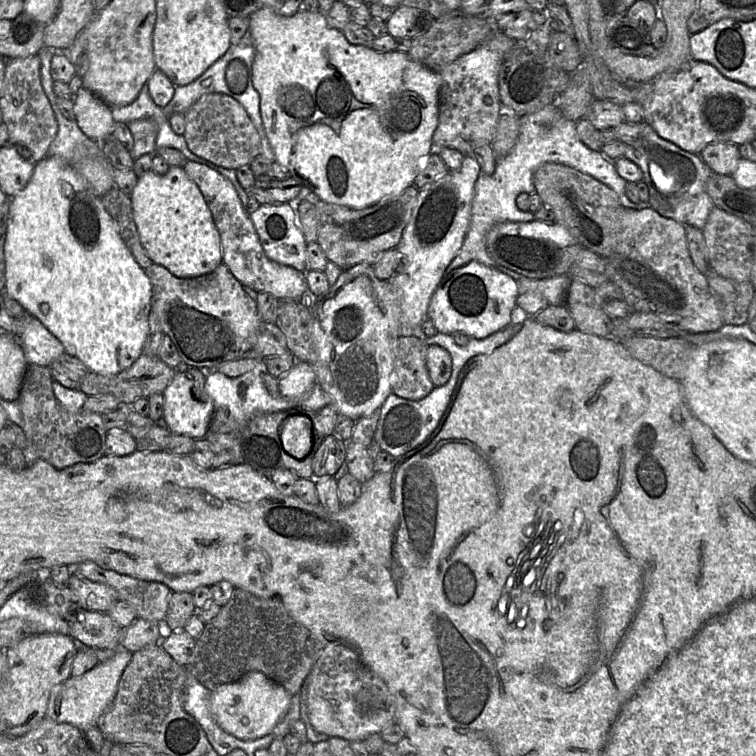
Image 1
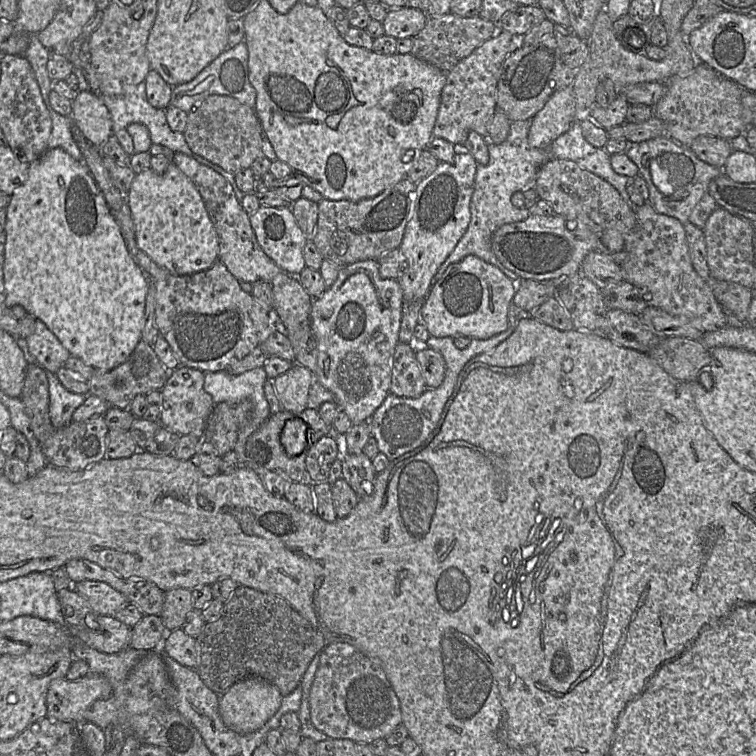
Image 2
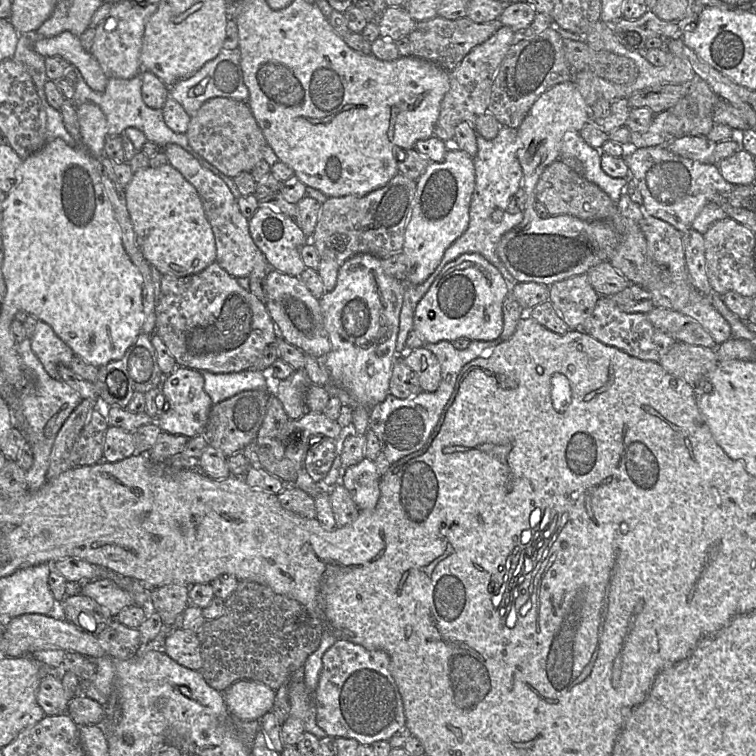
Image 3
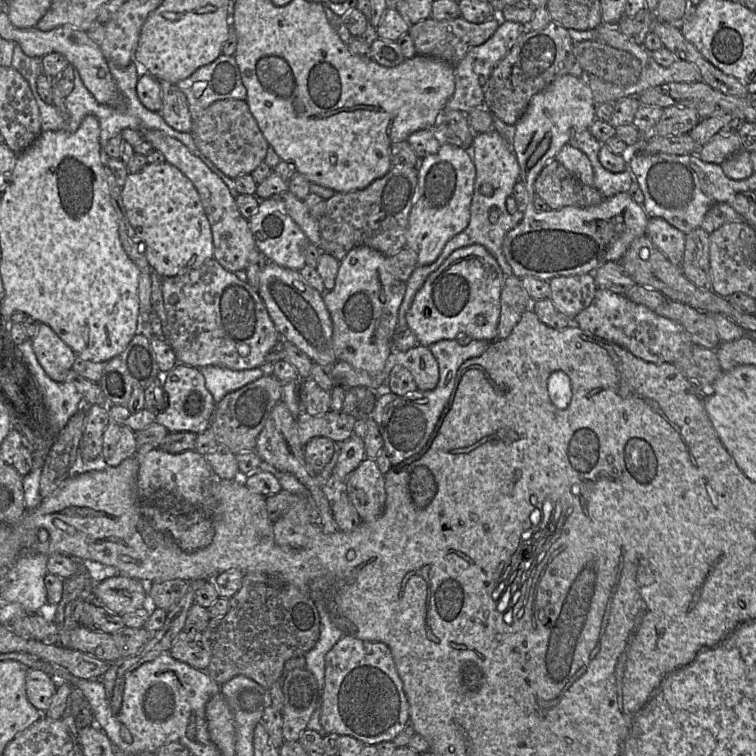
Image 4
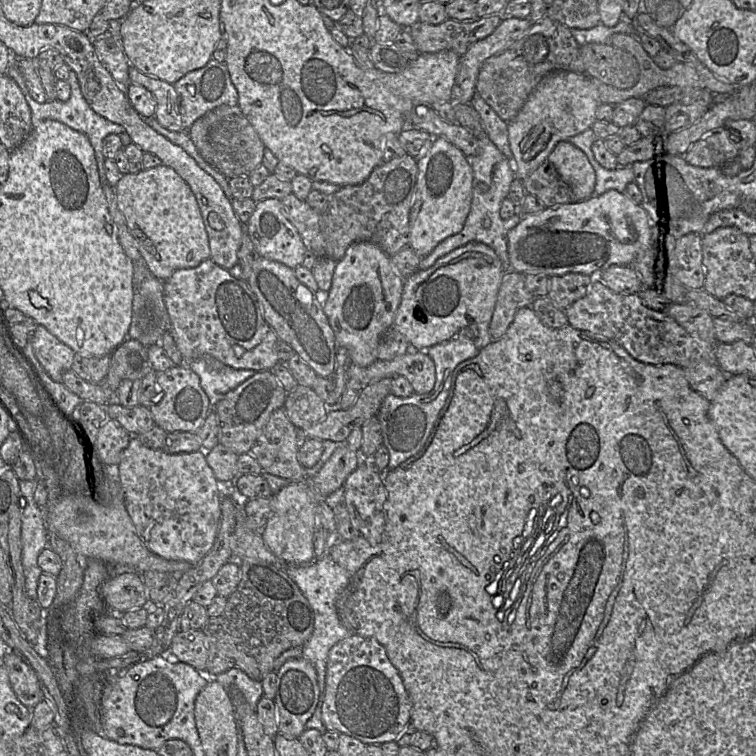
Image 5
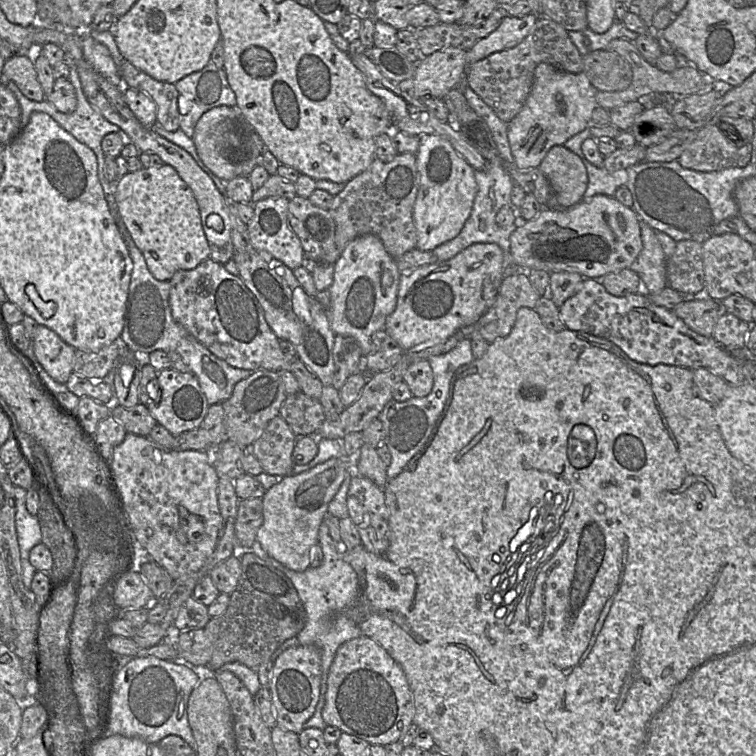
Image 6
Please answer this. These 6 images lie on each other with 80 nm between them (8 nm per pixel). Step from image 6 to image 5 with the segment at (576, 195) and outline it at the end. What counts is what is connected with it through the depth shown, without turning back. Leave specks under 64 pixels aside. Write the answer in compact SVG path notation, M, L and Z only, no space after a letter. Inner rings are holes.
M561 141L549 154L547 161L554 165L561 179L570 186L574 202L594 194L595 171L581 149L568 141Z

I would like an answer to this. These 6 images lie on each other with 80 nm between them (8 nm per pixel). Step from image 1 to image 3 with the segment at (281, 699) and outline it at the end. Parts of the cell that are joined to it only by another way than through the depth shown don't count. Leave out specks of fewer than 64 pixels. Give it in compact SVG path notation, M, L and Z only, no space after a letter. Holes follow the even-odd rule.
M240 680L223 695L231 714L242 721L254 721L272 711L276 691L261 682Z

